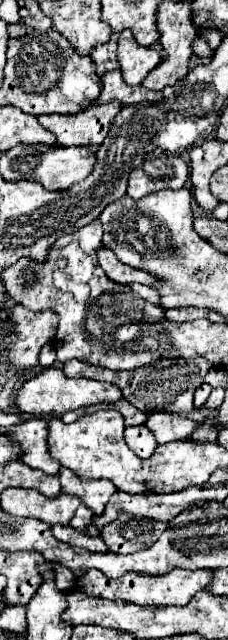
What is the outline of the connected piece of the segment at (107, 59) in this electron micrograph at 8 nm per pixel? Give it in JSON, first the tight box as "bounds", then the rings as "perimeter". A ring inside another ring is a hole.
{"bounds":[89,36,117,74],"perimeter":[[[111,36],[109,42],[97,44],[89,54],[97,66],[97,74],[105,74],[109,70],[117,70],[117,36]]]}

